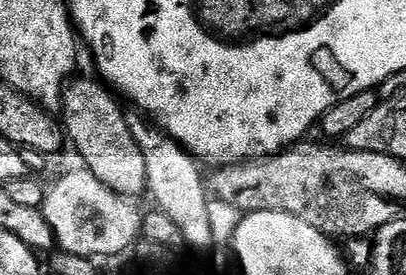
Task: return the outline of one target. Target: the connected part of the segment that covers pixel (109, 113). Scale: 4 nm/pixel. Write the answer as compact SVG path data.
M80 77L71 80L62 93L60 124L69 144L70 141L74 144L75 151L82 156L81 164L96 175L100 183L122 197L141 198L141 193L147 192L148 167L144 164L140 143L132 139L132 131L126 122L127 110L118 106L119 98L101 80Z

